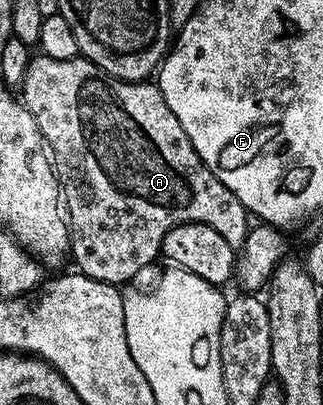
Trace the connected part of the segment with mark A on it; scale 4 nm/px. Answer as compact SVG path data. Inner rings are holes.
M39 52L23 74L22 90L22 101L37 120L59 181L71 228L70 257L79 265L78 273L93 280L124 284L160 257L165 232L177 224L205 224L236 248L247 239L247 209L203 163L154 81L122 82L109 78L82 56L58 62Z

